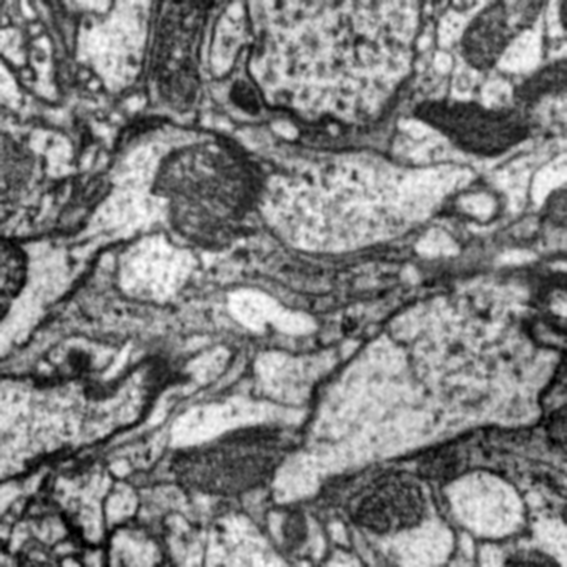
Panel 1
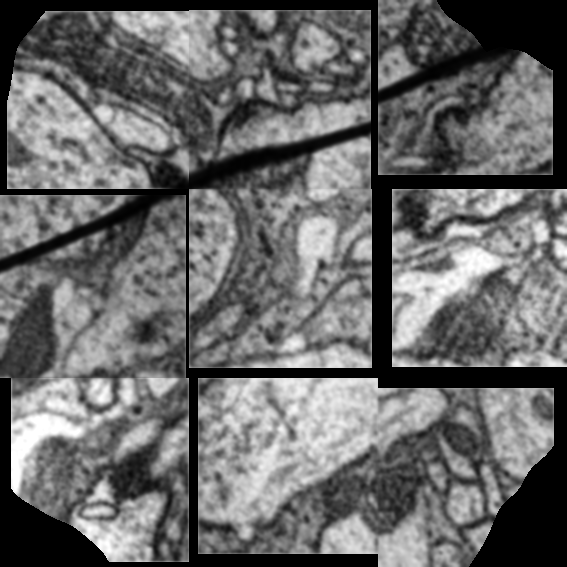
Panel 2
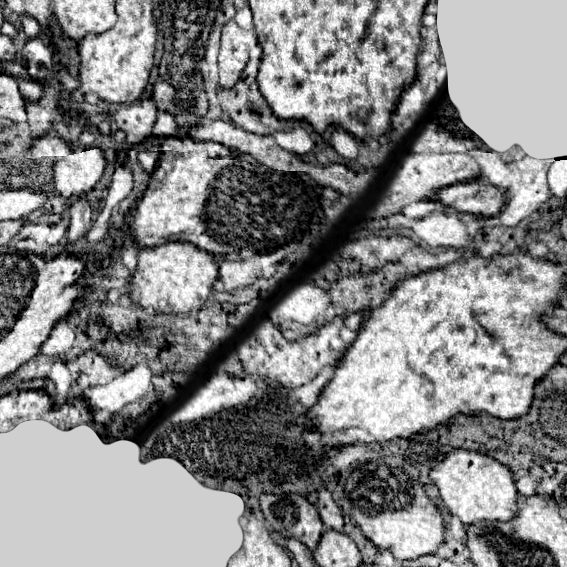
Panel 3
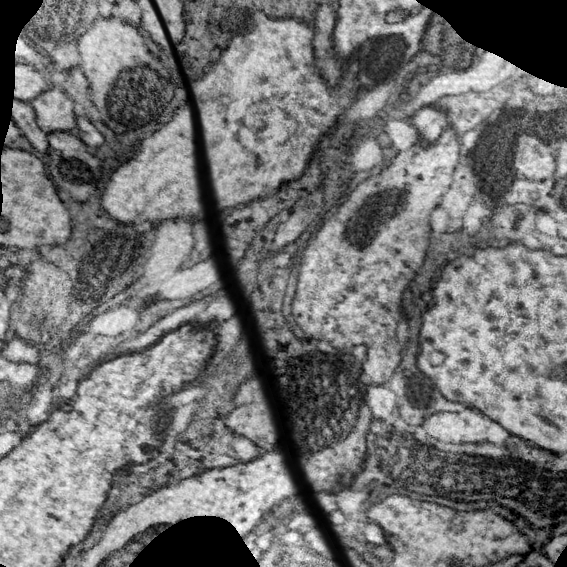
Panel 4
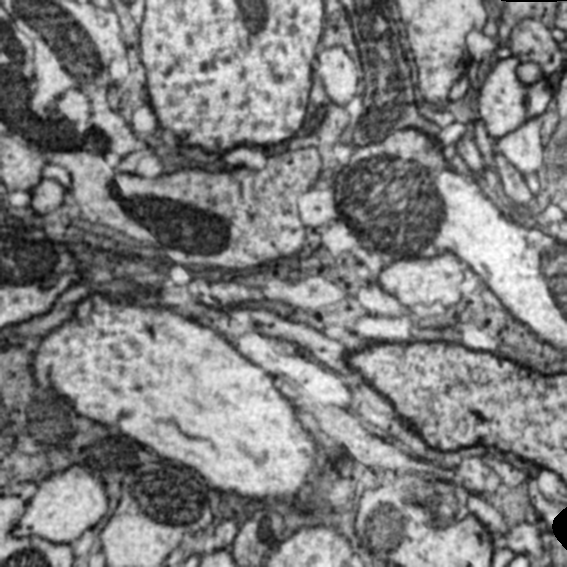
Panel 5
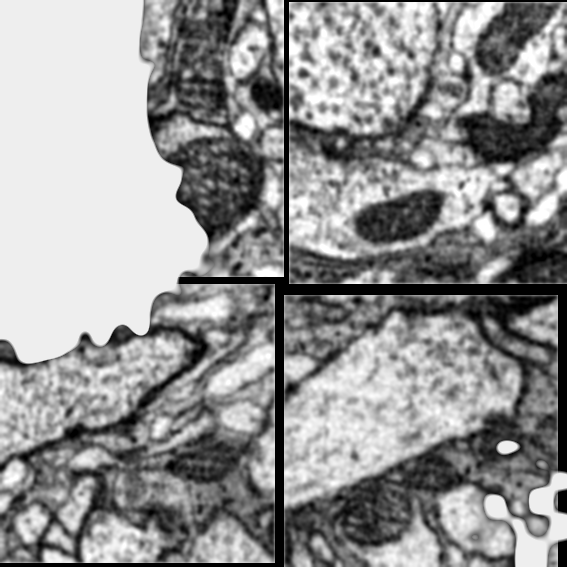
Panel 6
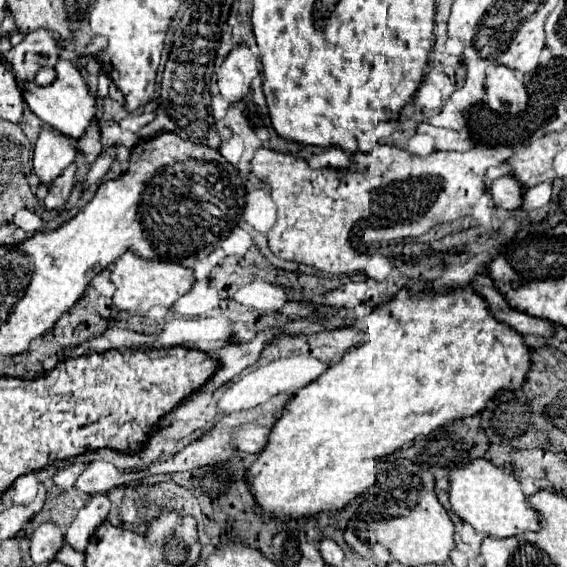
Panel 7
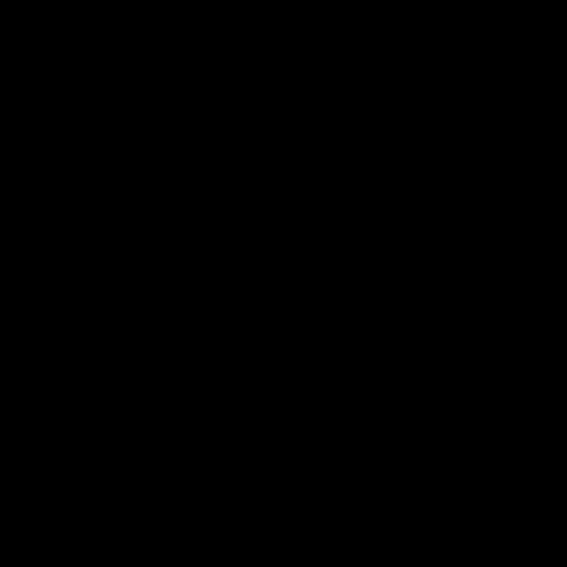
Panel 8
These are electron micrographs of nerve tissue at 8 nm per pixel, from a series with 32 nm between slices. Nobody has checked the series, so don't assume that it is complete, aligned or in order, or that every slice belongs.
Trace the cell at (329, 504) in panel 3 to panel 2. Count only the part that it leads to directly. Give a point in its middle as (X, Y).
(437, 472)

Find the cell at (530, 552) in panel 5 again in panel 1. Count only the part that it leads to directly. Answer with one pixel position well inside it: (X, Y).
(51, 529)

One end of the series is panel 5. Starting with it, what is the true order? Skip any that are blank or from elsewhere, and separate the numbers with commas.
5, 7, 6, 4, 2, 1, 3

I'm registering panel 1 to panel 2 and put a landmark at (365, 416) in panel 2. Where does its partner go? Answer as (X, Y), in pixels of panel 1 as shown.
(368, 439)

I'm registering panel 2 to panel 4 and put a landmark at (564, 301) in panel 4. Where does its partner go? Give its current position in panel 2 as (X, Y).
(3, 223)

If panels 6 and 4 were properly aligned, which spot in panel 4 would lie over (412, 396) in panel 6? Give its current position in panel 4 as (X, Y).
(232, 121)

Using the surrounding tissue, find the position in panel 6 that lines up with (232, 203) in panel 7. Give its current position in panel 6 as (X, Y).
(244, 183)

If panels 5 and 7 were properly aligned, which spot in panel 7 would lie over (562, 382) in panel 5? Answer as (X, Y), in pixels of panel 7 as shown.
(12, 385)

